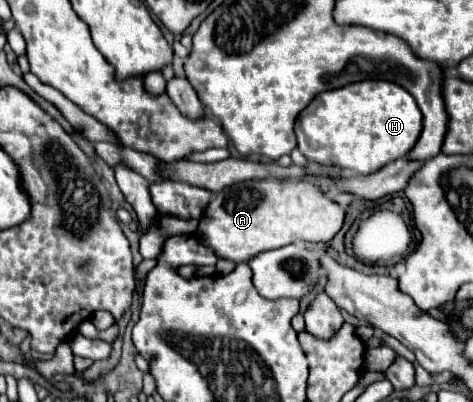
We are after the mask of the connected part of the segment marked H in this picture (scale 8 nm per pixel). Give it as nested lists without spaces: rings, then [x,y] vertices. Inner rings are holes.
[[[363,80],[319,94],[299,114],[295,134],[299,150],[309,162],[323,162],[323,166],[343,166],[345,170],[369,174],[407,156],[419,140],[421,128],[421,110],[405,88],[387,80]]]

